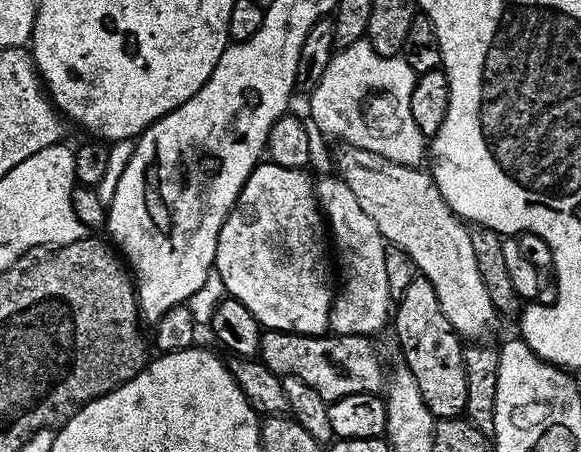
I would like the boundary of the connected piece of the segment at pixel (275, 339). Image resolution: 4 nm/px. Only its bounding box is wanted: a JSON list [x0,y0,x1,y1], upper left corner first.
[259,329,387,402]

